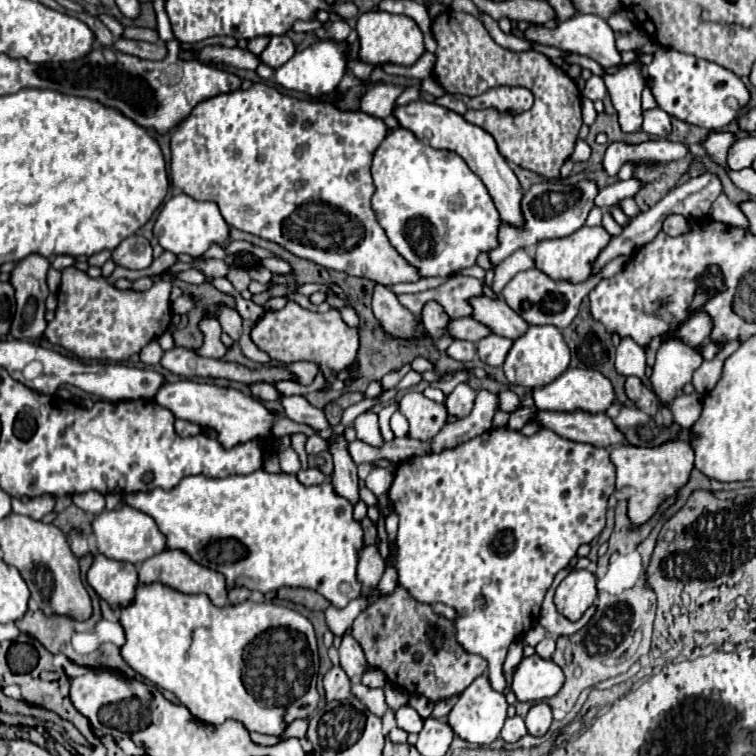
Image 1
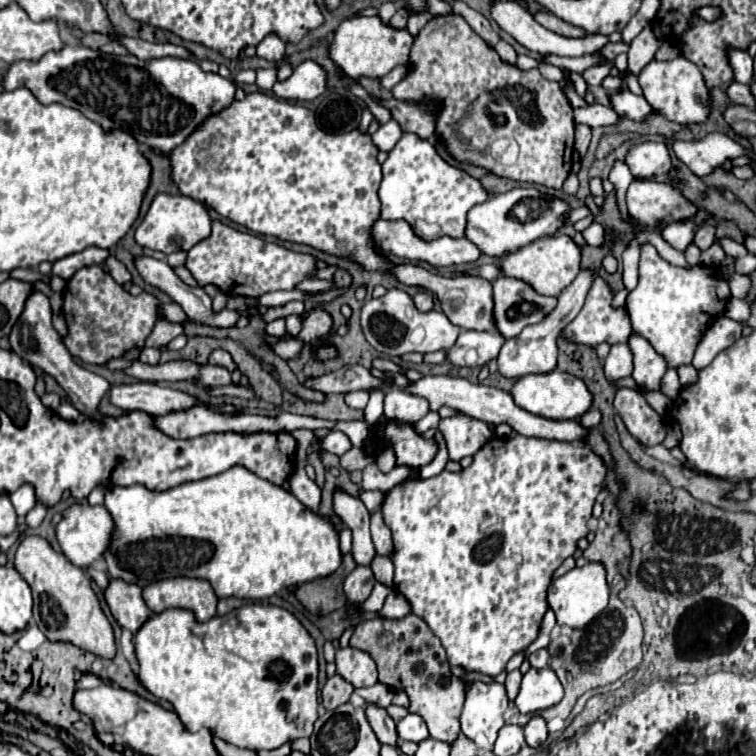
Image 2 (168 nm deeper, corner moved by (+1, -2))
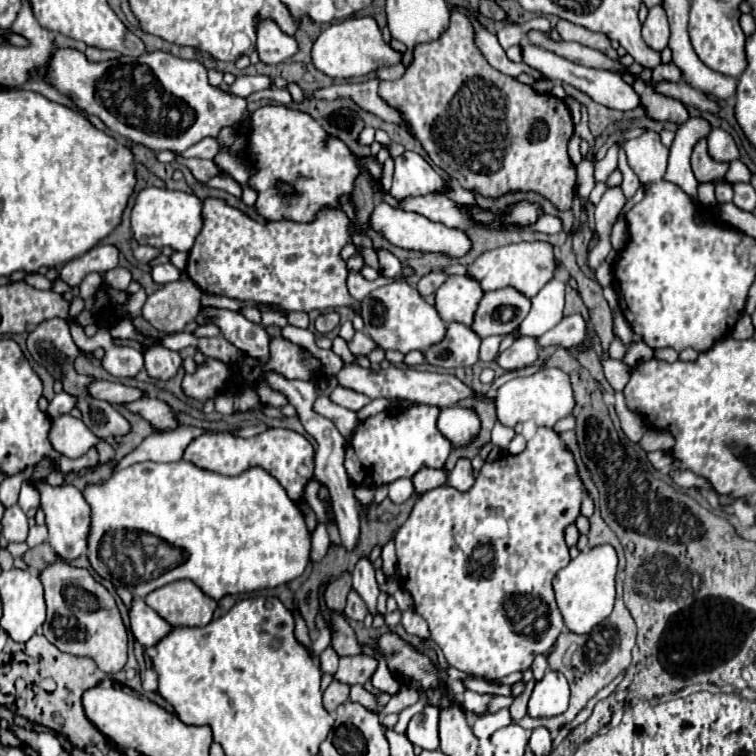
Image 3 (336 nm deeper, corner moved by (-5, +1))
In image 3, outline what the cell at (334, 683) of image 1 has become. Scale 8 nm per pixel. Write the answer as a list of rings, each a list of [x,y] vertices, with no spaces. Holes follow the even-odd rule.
[[[331,681],[331,685],[323,691],[323,707],[333,713],[343,701],[347,701],[349,697],[349,685],[345,683],[339,683],[339,681]]]

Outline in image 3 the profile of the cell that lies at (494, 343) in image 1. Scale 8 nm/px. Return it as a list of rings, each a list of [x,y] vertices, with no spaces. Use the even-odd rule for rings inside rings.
[[[449,323],[447,335],[423,351],[425,363],[431,367],[471,367],[479,361],[481,337],[463,323]]]

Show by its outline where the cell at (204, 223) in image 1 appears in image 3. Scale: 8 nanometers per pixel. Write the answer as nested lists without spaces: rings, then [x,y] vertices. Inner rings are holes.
[[[147,187],[139,191],[135,197],[135,205],[131,211],[131,231],[139,245],[171,247],[175,251],[189,251],[201,227],[203,227],[201,199],[197,199],[191,193]]]

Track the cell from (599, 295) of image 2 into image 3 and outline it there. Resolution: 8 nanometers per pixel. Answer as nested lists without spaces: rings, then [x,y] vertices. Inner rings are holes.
[[[571,315],[571,317],[565,317],[557,327],[549,329],[545,335],[535,337],[535,341],[541,347],[549,347],[549,345],[571,347],[571,345],[581,343],[587,331],[589,331],[589,323],[585,323],[581,315]]]

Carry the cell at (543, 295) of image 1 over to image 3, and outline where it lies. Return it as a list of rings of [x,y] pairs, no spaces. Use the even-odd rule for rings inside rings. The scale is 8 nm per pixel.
[[[511,287],[489,291],[479,301],[471,329],[479,337],[507,335],[521,325],[529,309],[531,301]]]

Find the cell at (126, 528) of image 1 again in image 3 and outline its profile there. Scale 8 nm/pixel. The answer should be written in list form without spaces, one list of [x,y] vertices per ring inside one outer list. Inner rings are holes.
[[[45,479],[33,481],[35,489],[41,495],[41,509],[45,513],[45,525],[49,531],[49,545],[51,549],[63,557],[63,559],[77,559],[87,553],[87,535],[89,535],[89,519],[91,519],[91,509],[81,491],[73,485],[49,485]]]

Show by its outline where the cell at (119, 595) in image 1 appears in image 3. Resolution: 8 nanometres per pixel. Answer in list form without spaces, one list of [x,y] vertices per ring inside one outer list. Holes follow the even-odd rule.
[[[133,601],[129,617],[131,617],[131,631],[145,649],[155,647],[159,639],[165,639],[173,631],[173,625],[161,619],[151,607],[147,607],[145,601]]]

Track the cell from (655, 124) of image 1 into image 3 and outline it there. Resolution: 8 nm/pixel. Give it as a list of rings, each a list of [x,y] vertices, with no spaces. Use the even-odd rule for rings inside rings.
[[[527,41],[521,43],[521,55],[523,55],[523,63],[541,71],[547,79],[551,81],[559,81],[559,83],[565,83],[565,85],[571,85],[575,87],[577,91],[589,95],[595,103],[601,103],[605,107],[611,107],[611,109],[619,109],[619,111],[631,111],[635,107],[639,107],[639,97],[635,93],[635,89],[631,85],[627,85],[621,75],[617,73],[609,73],[609,71],[599,71],[599,69],[589,69],[589,67],[581,67],[577,63],[571,63],[569,59],[563,59],[551,51],[545,51],[541,47],[535,47]]]

